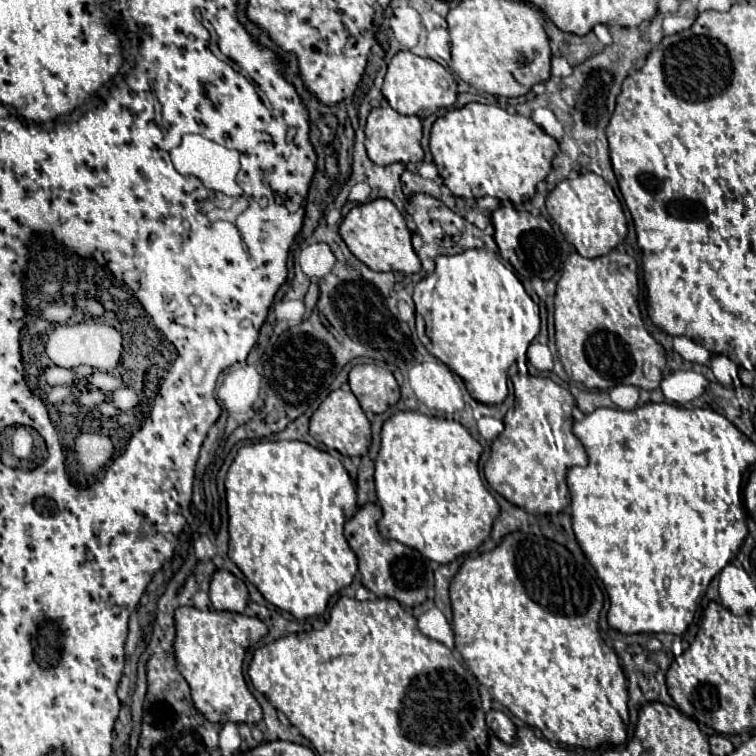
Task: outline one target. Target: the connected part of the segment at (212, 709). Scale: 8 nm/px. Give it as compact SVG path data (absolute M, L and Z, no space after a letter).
M179 606L175 610L175 662L191 688L191 700L195 708L209 722L245 722L257 724L263 718L261 706L249 692L243 678L243 658L247 648L259 642L267 634L267 626L257 616L197 610L193 606Z

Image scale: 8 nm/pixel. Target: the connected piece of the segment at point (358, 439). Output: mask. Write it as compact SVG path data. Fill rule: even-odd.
M337 388L333 390L313 412L311 422L309 422L309 434L323 443L329 450L337 450L348 457L365 456L371 444L371 424L361 410L357 398L353 396L351 390L347 388Z

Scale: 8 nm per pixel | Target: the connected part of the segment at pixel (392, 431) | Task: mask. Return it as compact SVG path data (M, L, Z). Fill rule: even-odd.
M401 410L387 418L381 428L381 450L375 460L375 492L383 508L383 518L377 524L381 536L415 548L421 556L439 564L477 550L489 536L493 520L499 514L497 500L483 486L479 476L477 462L481 450L481 444L455 420L433 418L411 410Z

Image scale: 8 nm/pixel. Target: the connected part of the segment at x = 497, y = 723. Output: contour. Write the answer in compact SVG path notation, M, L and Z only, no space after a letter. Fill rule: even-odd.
M491 710L487 712L487 726L495 732L495 736L503 742L513 742L513 736L515 736L515 726L513 722L509 720L509 716L501 710Z

